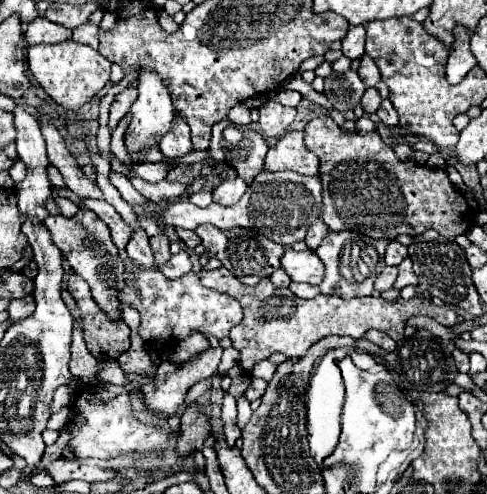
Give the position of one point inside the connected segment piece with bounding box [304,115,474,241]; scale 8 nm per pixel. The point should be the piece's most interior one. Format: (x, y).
(366, 188)

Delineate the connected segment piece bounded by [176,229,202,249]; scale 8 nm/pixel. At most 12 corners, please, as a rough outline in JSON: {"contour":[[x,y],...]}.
{"contour":[[176,229],[178,237],[188,249],[200,245],[200,237],[194,231]]}

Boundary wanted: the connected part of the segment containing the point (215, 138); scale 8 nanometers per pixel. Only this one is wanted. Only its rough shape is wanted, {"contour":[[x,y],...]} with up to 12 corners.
{"contour":[[248,125],[212,127],[210,159],[246,183],[264,167],[268,143]]}

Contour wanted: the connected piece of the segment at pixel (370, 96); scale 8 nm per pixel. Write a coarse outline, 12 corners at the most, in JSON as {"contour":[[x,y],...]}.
{"contour":[[368,87],[360,103],[368,115],[376,113],[382,101],[374,87]]}

